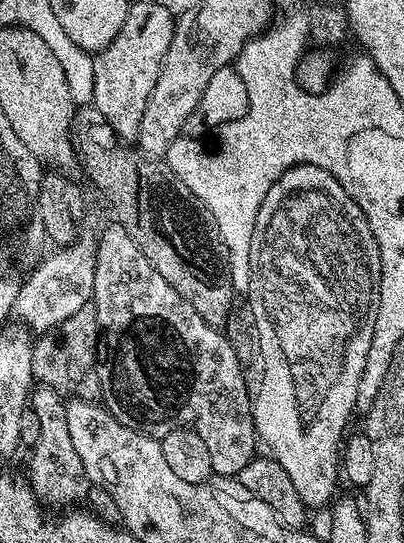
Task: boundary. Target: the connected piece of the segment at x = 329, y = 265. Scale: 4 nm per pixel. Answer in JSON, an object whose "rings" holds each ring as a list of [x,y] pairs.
{"rings":[[[294,165],[289,171],[279,176],[277,183],[273,183],[273,187],[269,187],[269,195],[265,195],[261,203],[261,211],[257,211],[253,223],[253,243],[249,247],[249,267],[251,278],[245,301],[251,304],[251,317],[255,320],[255,333],[259,336],[259,353],[263,356],[263,382],[259,385],[259,394],[256,392],[253,397],[255,432],[258,440],[262,444],[264,441],[271,448],[268,449],[270,456],[274,457],[277,463],[281,463],[281,467],[285,467],[285,475],[293,479],[293,488],[302,499],[304,506],[323,507],[326,506],[323,504],[327,500],[330,502],[336,496],[334,495],[335,480],[340,480],[341,477],[341,446],[349,429],[347,411],[355,395],[355,385],[359,378],[359,371],[362,369],[364,354],[368,351],[373,339],[379,280],[377,243],[373,239],[373,231],[369,231],[369,223],[361,207],[357,207],[357,203],[345,191],[345,187],[341,187],[341,183],[337,183],[337,179],[329,175],[329,171],[312,165]]]}

